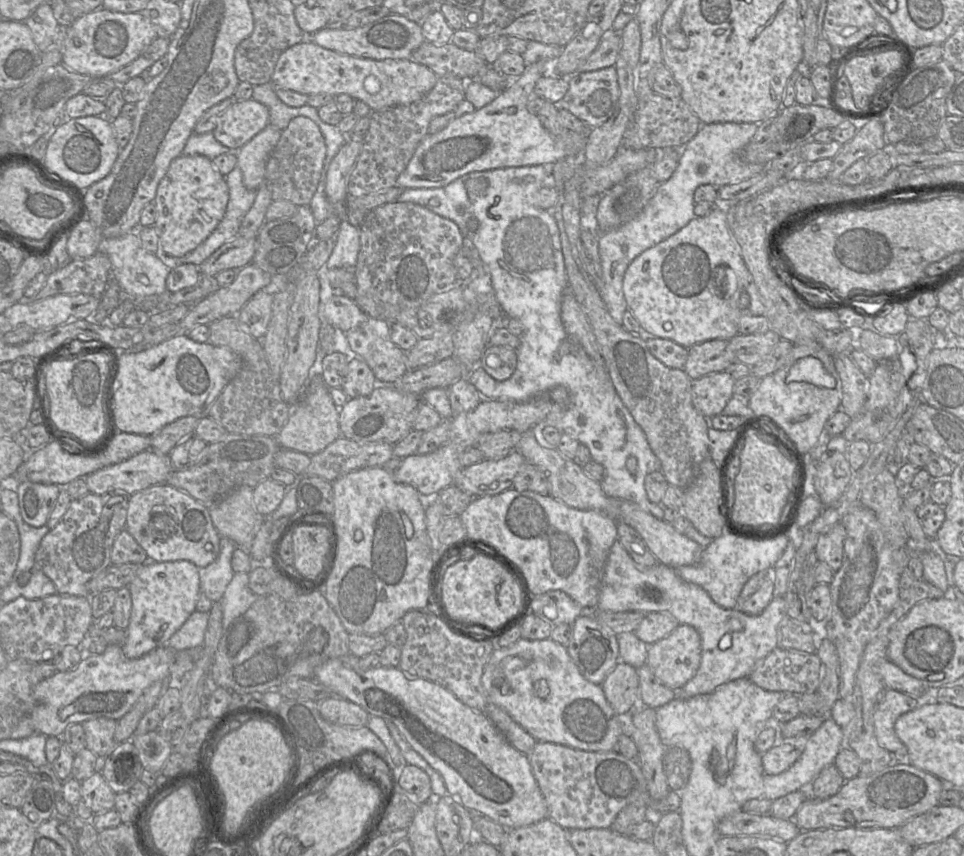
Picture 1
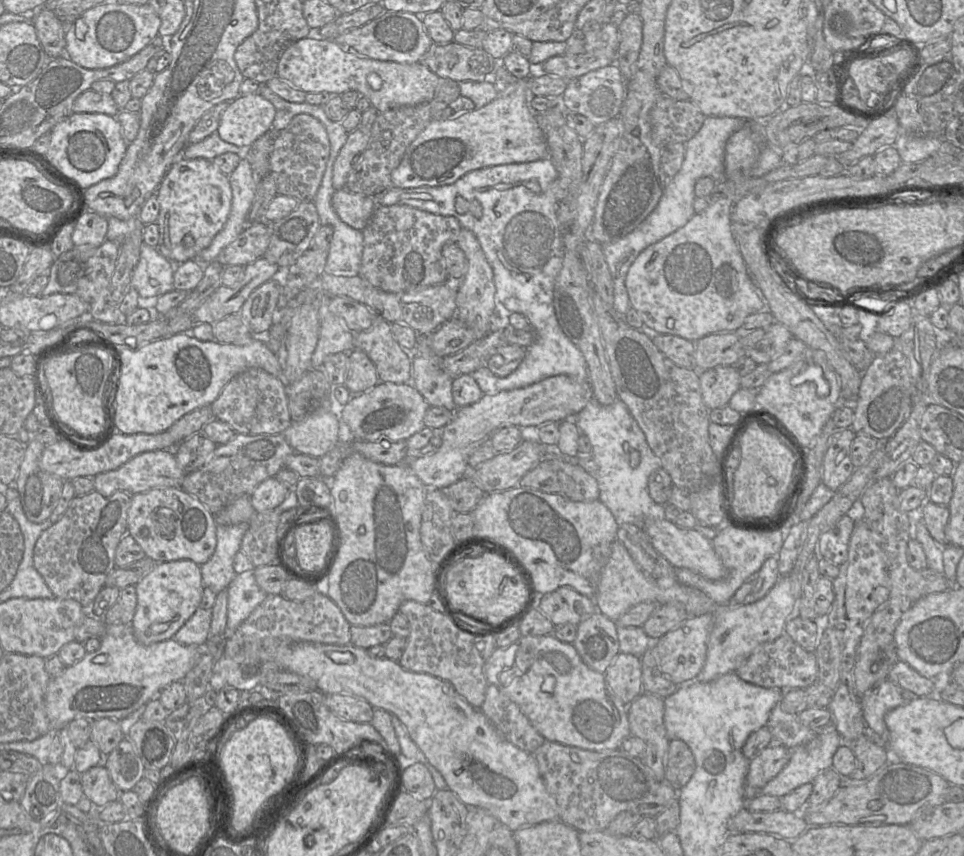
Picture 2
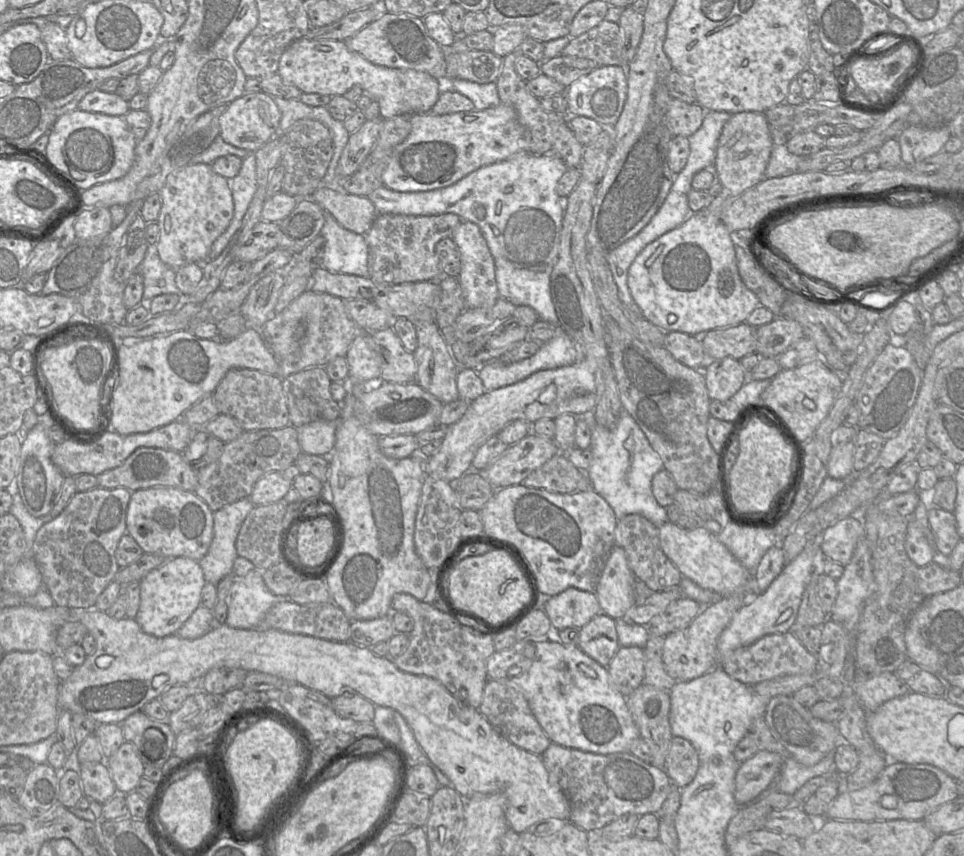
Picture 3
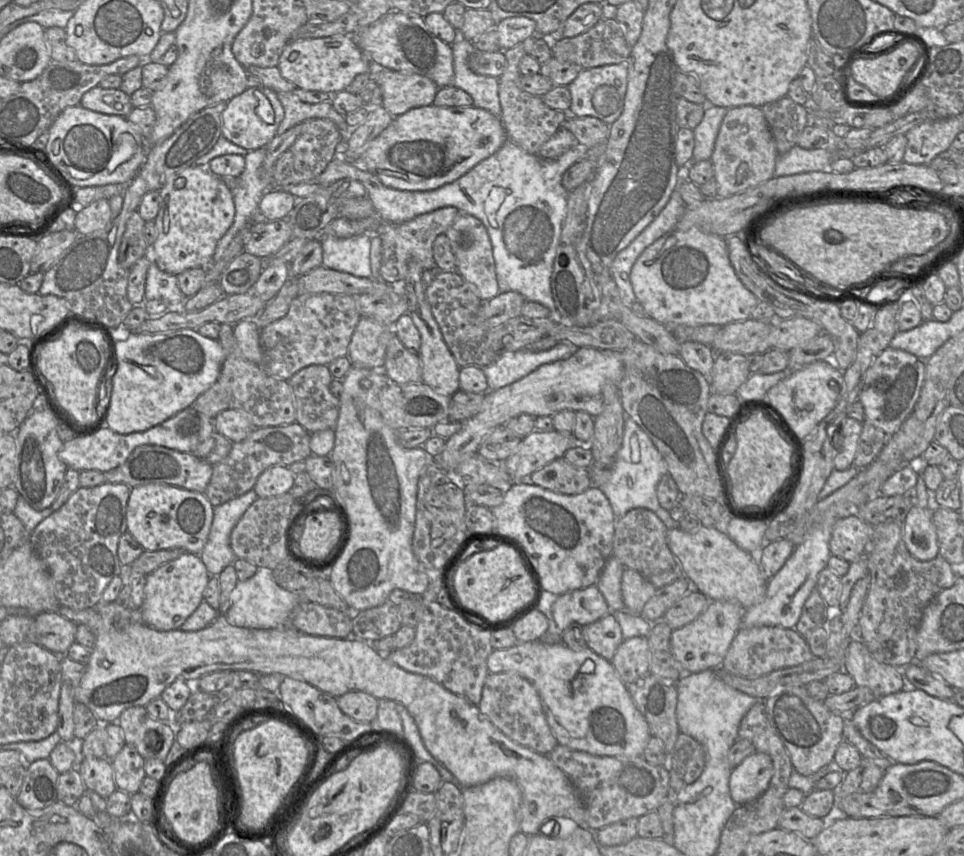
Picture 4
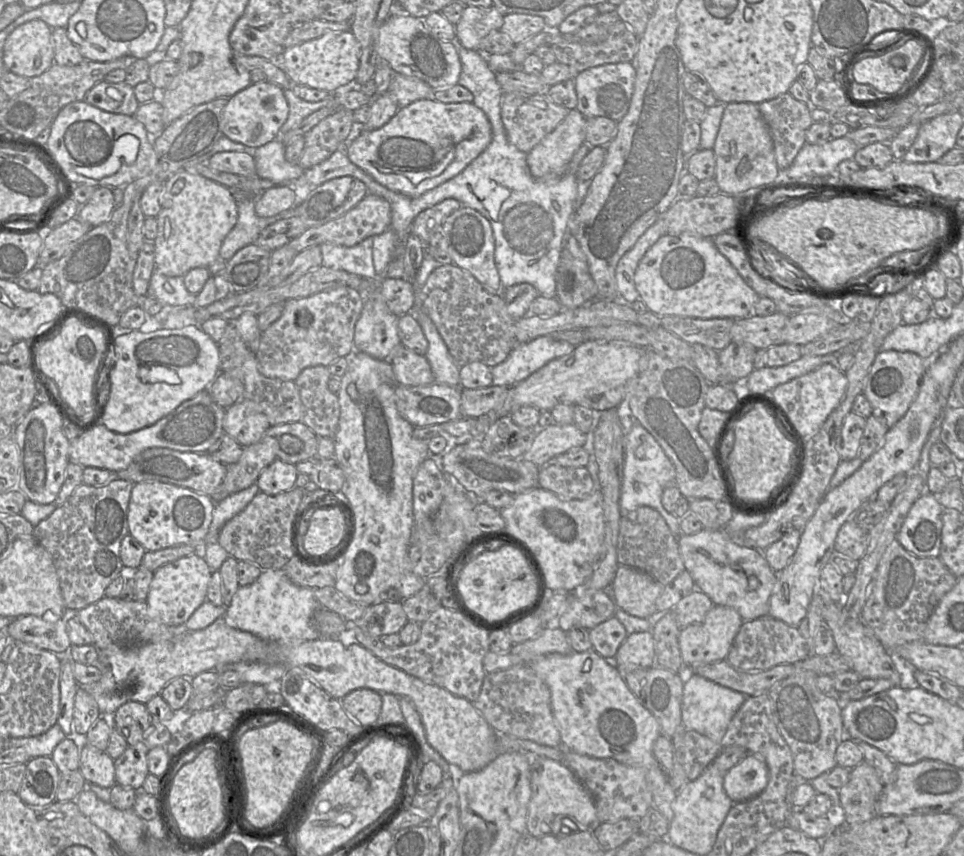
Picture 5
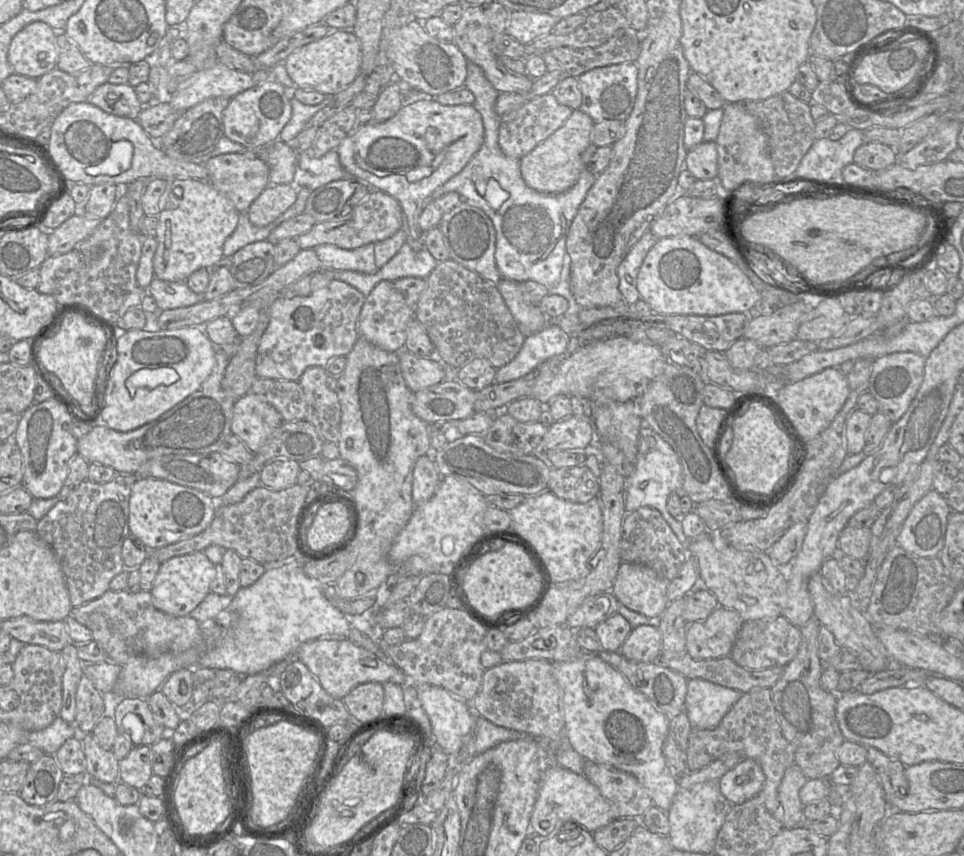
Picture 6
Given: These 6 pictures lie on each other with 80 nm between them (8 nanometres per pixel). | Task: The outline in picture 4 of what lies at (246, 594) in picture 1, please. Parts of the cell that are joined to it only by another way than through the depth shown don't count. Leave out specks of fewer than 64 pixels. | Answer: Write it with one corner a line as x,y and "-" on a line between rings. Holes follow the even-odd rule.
259,567
251,578
237,582
231,593
231,606
225,617
233,626
254,628
254,629
273,629
285,628
293,610
302,601
298,592
288,591
281,588
274,580
273,570

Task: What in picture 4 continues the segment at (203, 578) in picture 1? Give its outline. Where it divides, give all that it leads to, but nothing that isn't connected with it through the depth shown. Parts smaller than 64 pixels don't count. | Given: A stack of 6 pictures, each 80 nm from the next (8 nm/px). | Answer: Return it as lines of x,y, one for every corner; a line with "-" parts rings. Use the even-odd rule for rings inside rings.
254,489
214,507
214,517
201,560
211,576
219,576
236,556
230,545
230,535
250,505
258,499

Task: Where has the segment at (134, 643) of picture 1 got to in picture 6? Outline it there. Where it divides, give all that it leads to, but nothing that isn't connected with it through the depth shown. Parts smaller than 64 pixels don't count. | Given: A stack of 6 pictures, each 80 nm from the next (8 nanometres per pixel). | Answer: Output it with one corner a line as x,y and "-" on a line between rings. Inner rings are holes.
203,551
175,556
161,563
153,581
152,603
159,611
183,617
189,615
210,592
210,585
215,578
216,566
207,558

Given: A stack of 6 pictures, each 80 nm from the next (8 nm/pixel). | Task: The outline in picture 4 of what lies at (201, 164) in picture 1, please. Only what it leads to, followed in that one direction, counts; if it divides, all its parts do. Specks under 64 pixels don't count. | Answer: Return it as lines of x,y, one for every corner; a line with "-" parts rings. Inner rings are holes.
191,166
171,176
166,184
160,189
159,193
160,209
154,220
157,229
157,239
150,247
151,259
155,261
160,270
173,275
178,275
191,268
202,268
206,272
206,265
209,265
212,262
213,255
219,240
225,235
234,222
235,205
230,187
220,177
213,174
208,169
208,166

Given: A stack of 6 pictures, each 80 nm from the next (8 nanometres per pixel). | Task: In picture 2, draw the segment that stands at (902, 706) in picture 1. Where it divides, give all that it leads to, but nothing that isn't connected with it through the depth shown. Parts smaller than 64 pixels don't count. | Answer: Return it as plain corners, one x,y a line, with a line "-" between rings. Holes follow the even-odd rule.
889,679
882,681
876,688
860,698
863,711
864,734
881,746
887,746
889,731
884,717
890,710
909,704
918,696

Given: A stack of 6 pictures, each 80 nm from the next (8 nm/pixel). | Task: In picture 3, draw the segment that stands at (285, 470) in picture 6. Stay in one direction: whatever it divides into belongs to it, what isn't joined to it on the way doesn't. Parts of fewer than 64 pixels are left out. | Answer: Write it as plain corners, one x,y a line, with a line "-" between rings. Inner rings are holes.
274,471
262,476
254,485
250,495
252,503
268,505
278,502
293,488
293,481
287,480
283,473

